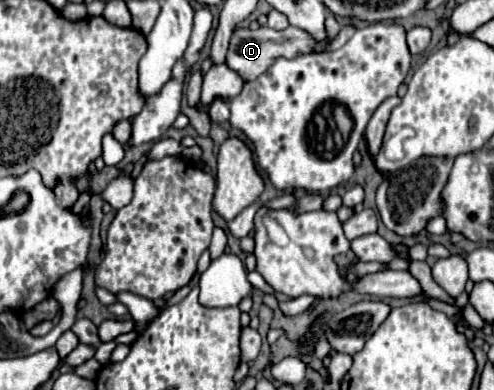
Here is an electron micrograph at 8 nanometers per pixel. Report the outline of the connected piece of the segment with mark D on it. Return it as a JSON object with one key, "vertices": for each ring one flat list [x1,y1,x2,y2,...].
{"vertices":[[259,26,257,30,251,28,237,28,231,44,229,44,229,52,227,52,227,66,233,68,243,80,255,80,259,78,259,74,263,74,271,62,275,62,275,58,285,56,285,58,297,58,299,54,313,54,313,52,325,52,331,46,331,42,315,42,315,38,311,38,311,34,307,34,305,30,299,30,295,26,287,26,285,30,273,30,269,26]]}

